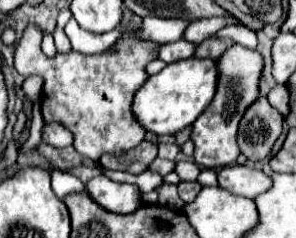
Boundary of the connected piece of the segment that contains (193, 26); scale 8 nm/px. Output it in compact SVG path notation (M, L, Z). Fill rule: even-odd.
M212 17L212 19L200 19L200 21L194 21L188 25L186 33L184 33L184 39L192 41L192 43L202 43L206 37L214 35L216 31L220 31L222 27L228 27L228 25L242 25L238 19L228 19L228 17Z

